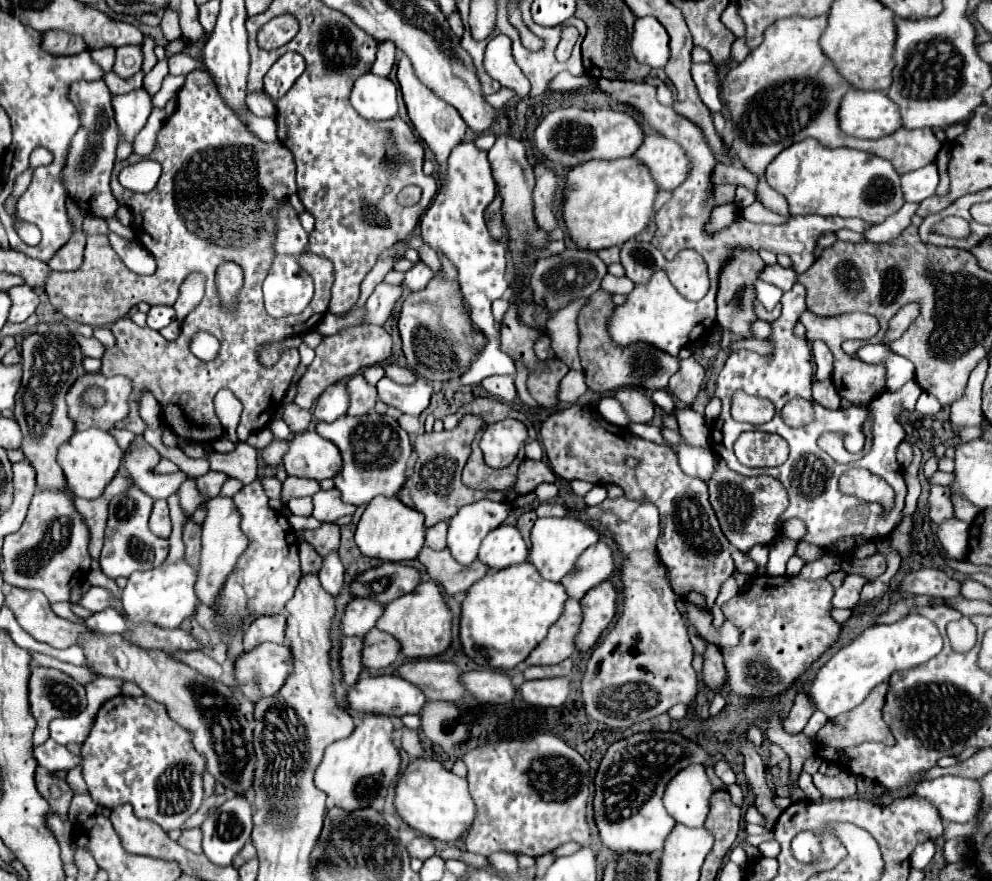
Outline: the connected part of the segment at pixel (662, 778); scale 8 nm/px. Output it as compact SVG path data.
M641 732L611 744L595 774L593 812L601 844L617 854L653 854L663 848L675 820L663 806L667 782L689 764L707 764L707 752L677 732Z

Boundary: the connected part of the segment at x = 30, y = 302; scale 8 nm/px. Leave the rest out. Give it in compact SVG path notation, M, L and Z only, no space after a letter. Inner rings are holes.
M27 284L13 286L9 288L9 298L11 298L11 310L9 310L9 322L25 322L39 306L39 296L33 288Z

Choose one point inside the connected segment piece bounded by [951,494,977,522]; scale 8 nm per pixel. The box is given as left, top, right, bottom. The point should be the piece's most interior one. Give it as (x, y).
(965, 512)

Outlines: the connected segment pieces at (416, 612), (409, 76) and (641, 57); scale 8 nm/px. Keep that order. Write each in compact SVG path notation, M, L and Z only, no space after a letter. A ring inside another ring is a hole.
M423 582L413 592L389 602L383 616L377 620L377 628L389 632L401 644L401 654L409 660L433 658L445 652L451 644L451 626L447 622L449 610L443 606L441 590L435 582ZM433 620L433 626L431 626Z
M405 56L399 60L397 64L397 80L401 86L401 94L409 112L409 120L413 122L417 134L425 140L425 144L431 148L431 152L435 154L435 160L439 164L439 180L443 182L447 176L447 158L451 154L451 150L463 142L465 132L467 132L467 124L461 120L461 116L457 114L457 110L453 106L447 106L443 100L437 100L437 96L433 96L433 92L429 92L429 88L425 88L425 84L421 84L421 80L417 80L409 60L405 60Z
M643 16L635 20L631 52L639 64L647 64L649 68L665 68L669 62L669 34L657 18Z

